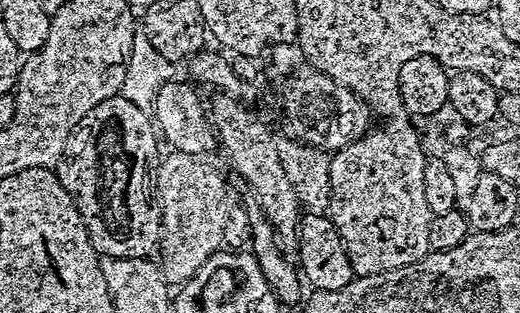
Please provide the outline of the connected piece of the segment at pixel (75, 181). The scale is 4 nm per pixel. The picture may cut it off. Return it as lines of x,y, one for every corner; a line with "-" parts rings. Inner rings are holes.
122,94
111,96
110,98
106,98
106,102
98,102
98,106
94,106
94,110
90,110
90,114
86,114
86,118
82,118
82,122
78,122
78,126
72,131
70,138
66,142
63,154
54,165
54,171
56,177
60,179
60,185
70,194
72,203
76,205
76,209
80,212
82,222
86,226
90,242
95,246
97,253
101,257
148,258
157,251
161,231
160,210
154,203
154,161
157,159
156,140
158,142
157,129
154,127
153,121
145,109
134,106
134,102
130,102

